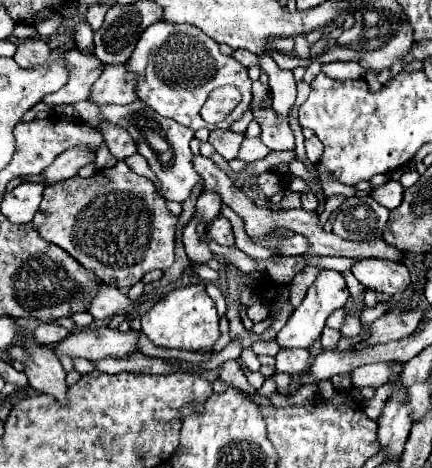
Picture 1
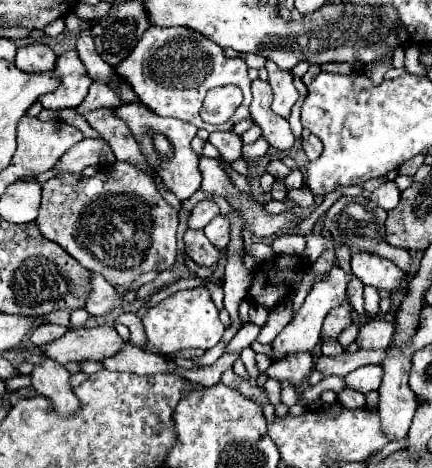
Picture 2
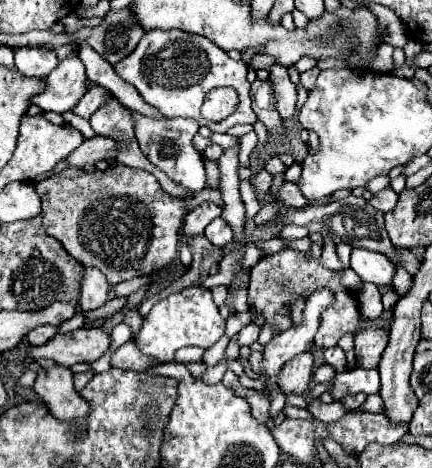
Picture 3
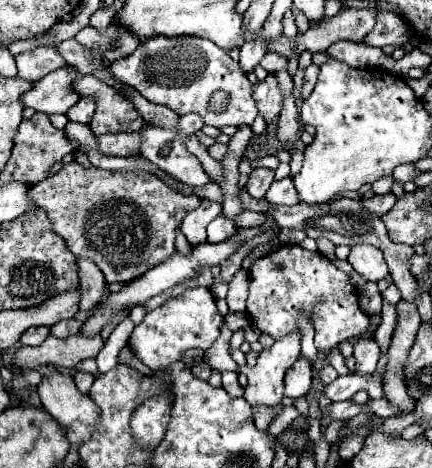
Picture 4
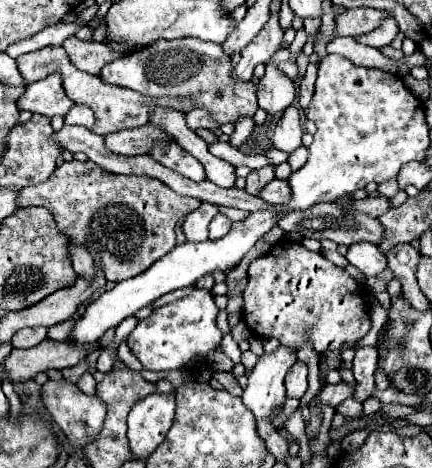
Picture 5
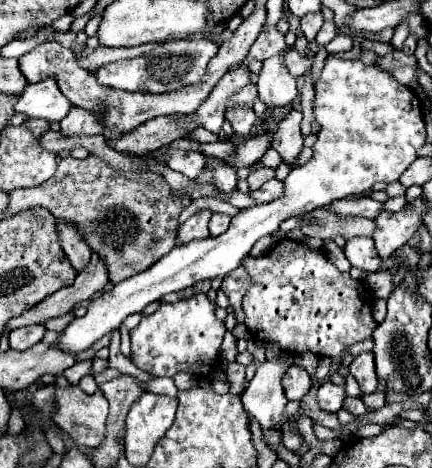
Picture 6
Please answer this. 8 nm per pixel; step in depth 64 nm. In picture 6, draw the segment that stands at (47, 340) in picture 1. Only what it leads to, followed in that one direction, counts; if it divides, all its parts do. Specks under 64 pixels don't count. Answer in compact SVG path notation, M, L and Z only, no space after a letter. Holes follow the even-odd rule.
M42 324L16 328L10 332L10 348L12 350L26 350L26 348L38 344L42 340L44 332L46 332L46 328Z

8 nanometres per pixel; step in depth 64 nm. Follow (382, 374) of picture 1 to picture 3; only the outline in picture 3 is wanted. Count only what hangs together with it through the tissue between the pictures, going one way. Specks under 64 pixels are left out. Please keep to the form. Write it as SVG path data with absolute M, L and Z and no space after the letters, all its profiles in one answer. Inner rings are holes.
M354 368L348 372L340 372L334 378L334 384L330 388L330 394L334 400L342 400L350 394L376 394L380 390L380 376L378 370L364 370Z

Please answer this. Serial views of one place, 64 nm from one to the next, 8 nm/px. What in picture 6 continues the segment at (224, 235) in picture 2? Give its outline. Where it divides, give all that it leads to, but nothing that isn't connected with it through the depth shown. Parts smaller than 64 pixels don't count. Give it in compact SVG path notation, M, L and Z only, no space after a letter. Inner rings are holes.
M212 214L210 218L210 236L220 236L228 230L230 224L230 216L226 214Z

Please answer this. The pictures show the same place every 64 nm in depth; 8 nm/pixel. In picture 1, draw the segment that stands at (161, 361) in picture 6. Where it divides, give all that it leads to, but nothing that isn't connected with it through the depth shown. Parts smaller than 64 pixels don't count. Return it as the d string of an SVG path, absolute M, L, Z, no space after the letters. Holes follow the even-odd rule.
M204 284L172 290L152 310L142 316L142 332L160 348L180 350L210 350L220 338L218 314L212 298L206 294Z

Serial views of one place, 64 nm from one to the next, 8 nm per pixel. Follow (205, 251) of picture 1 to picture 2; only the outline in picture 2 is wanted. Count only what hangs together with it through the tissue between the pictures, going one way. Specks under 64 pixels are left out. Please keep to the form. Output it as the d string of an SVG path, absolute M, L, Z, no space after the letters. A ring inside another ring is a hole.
M186 230L184 244L186 244L186 254L198 266L212 266L220 260L220 250L206 240L202 230Z

